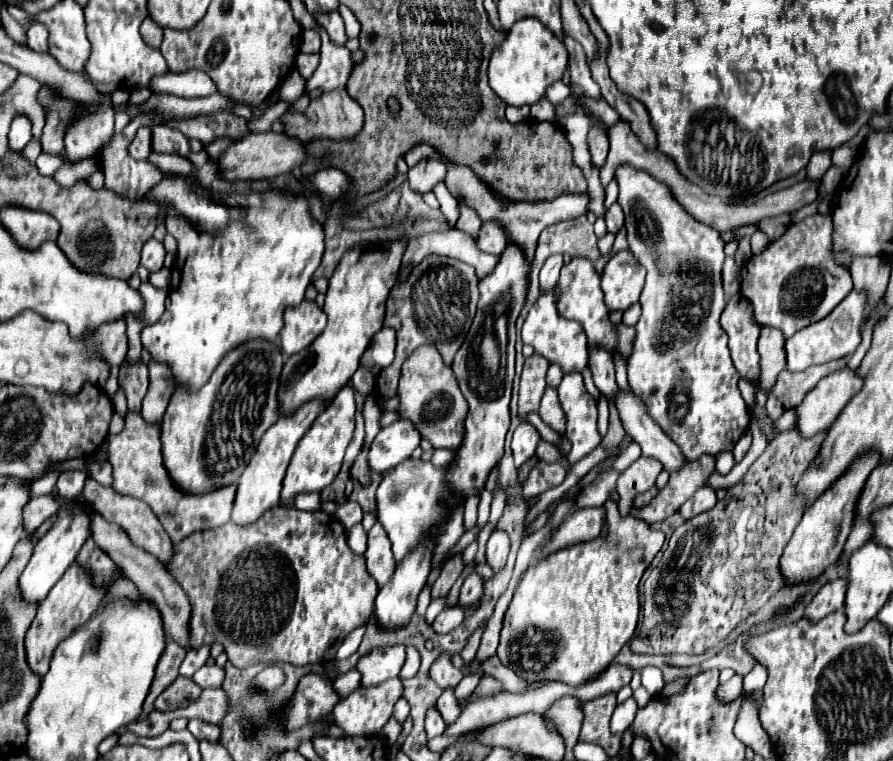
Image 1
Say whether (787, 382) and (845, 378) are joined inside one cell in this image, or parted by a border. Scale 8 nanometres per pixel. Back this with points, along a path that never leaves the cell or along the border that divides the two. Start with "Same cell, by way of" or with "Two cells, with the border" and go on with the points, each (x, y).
Two cells, with the border (796, 409), (796, 406), (799, 406), (804, 401), (806, 394), (813, 390), (822, 378), (846, 365)

